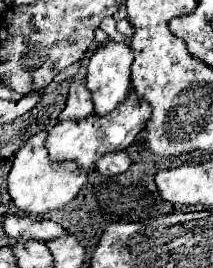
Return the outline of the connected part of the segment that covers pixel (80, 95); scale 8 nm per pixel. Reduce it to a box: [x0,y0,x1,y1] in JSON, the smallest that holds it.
[58,82,94,122]

